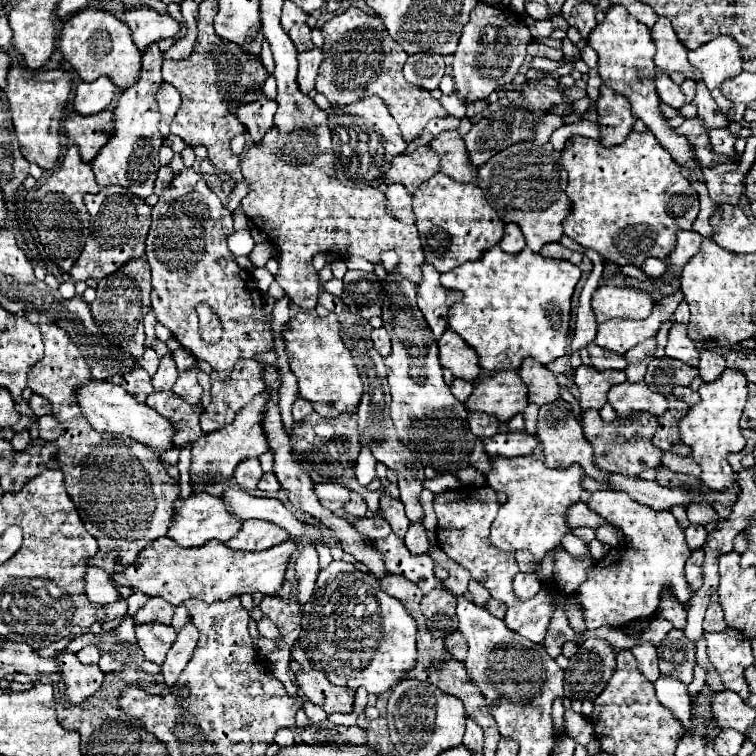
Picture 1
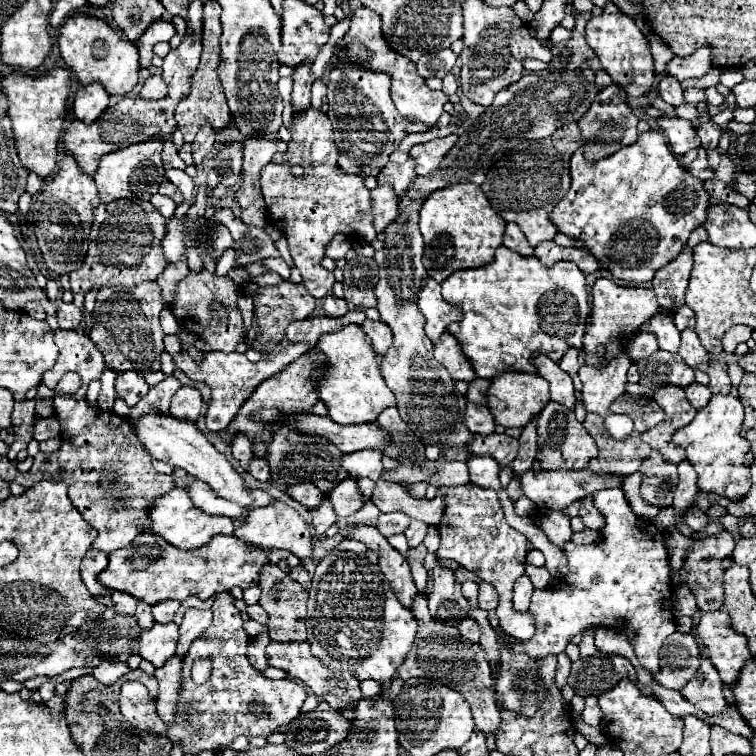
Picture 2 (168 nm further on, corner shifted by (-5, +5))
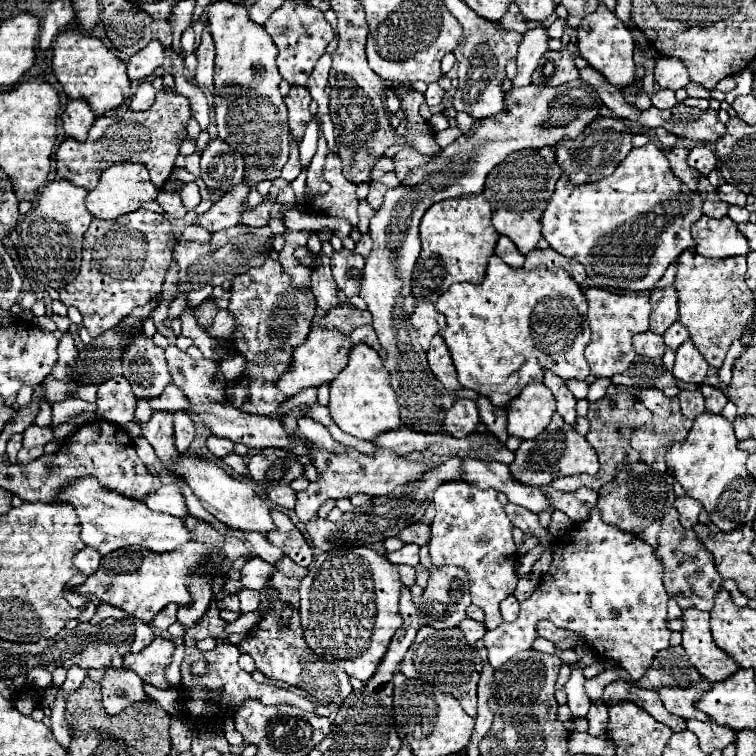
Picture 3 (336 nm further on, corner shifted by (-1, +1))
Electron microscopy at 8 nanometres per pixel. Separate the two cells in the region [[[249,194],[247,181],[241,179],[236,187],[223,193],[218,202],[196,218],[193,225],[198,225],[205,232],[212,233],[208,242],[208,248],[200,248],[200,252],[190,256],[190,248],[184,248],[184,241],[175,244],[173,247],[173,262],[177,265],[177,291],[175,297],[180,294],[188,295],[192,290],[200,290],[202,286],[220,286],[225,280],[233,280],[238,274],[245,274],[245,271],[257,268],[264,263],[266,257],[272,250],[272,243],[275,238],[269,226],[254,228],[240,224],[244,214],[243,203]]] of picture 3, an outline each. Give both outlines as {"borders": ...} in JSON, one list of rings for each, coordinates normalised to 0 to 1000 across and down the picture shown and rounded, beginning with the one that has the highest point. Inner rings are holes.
{"borders":[[[[319,237],[312,247],[295,255],[288,267],[282,269],[282,272],[259,288],[255,298],[262,298],[271,307],[288,308],[307,299],[313,299],[323,283],[321,269],[329,257],[327,239]]],[[[317,296],[299,304],[280,308],[275,320],[275,328],[265,328],[265,333],[251,339],[251,328],[243,328],[243,319],[231,323],[229,327],[229,347],[234,351],[234,385],[231,393],[238,389],[249,390],[254,384],[265,384],[267,378],[291,378],[298,370],[308,370],[315,362],[324,362],[324,358],[340,354],[349,348],[352,340],[360,331],[360,321],[364,315],[356,299],[336,302]]]]}

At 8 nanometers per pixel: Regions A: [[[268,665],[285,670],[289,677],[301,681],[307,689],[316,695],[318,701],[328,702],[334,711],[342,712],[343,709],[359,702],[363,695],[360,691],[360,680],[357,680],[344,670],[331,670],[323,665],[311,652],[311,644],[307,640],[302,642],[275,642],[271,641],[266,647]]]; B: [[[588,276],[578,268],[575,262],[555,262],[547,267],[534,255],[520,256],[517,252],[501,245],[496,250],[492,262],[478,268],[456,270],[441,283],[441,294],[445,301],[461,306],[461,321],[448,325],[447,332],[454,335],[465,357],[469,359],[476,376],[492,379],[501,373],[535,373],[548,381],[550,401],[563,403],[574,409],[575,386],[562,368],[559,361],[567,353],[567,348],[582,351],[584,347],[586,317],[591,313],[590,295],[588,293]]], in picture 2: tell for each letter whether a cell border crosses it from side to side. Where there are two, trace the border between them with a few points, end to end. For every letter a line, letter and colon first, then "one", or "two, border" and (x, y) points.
A: one
B: two, border (558, 363), (541, 353), (533, 361), (534, 371)

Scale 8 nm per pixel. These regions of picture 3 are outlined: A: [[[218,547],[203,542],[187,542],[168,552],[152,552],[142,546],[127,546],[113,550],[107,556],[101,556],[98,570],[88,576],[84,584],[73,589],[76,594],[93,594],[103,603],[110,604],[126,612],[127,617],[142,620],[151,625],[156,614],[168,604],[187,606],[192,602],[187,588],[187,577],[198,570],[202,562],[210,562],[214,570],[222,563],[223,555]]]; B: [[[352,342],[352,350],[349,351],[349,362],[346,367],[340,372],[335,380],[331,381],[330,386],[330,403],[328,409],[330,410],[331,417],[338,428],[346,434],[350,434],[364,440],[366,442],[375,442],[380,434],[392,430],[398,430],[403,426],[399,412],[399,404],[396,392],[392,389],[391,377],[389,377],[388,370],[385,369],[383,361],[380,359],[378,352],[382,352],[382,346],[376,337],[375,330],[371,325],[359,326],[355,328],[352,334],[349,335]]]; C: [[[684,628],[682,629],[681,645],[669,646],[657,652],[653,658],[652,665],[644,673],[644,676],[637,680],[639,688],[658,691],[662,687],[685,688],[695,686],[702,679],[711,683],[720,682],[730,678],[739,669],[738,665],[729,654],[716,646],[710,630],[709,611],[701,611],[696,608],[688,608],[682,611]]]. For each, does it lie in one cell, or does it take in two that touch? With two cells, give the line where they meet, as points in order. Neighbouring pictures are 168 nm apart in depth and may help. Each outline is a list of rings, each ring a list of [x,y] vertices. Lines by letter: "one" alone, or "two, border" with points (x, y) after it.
A: one
B: two, border (353, 345), (357, 342), (363, 342), (377, 352)
C: two, border (681, 645), (687, 658), (703, 678)

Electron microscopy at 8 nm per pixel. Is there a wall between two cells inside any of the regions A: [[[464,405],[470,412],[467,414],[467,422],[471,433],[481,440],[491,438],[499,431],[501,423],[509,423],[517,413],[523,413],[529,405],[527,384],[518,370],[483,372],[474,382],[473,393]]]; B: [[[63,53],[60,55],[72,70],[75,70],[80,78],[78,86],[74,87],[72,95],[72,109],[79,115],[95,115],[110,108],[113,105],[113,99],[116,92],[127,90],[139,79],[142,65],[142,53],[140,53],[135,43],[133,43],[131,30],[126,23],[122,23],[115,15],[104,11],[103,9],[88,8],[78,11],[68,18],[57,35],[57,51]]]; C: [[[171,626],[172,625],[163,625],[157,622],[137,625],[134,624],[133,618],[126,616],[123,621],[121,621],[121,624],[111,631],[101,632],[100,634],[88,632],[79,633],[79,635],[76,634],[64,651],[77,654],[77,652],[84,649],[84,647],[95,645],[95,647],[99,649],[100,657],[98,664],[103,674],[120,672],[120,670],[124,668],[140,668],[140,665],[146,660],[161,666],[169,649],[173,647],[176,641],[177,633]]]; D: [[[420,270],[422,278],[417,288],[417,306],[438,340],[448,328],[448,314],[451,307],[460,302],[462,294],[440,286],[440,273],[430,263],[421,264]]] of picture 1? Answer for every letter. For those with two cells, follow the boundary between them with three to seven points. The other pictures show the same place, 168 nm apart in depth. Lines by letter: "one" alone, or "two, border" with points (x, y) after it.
A: two, border (470, 412), (482, 411), (490, 414), (500, 423)
B: two, border (81, 82), (94, 80), (103, 75), (109, 79), (118, 91)
C: two, border (135, 624), (136, 643), (145, 660)
D: one

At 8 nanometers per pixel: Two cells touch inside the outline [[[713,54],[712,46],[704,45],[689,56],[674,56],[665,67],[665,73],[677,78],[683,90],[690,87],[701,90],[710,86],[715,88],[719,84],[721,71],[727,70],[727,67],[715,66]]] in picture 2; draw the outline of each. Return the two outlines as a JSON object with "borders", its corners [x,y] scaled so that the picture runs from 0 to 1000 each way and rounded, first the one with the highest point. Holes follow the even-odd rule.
{"borders":[[[[931,60],[911,74],[892,74],[880,89],[880,97],[896,103],[901,110],[910,103],[929,103],[942,90],[950,90],[952,94],[962,93],[962,89],[943,85],[943,71],[942,61]]],[[[942,90],[933,98],[929,103],[910,103],[901,108],[901,114],[903,119],[909,119],[913,115],[926,116],[927,119],[939,116],[939,114],[944,114],[944,116],[951,111],[952,98],[955,95],[950,93],[950,90]]]]}

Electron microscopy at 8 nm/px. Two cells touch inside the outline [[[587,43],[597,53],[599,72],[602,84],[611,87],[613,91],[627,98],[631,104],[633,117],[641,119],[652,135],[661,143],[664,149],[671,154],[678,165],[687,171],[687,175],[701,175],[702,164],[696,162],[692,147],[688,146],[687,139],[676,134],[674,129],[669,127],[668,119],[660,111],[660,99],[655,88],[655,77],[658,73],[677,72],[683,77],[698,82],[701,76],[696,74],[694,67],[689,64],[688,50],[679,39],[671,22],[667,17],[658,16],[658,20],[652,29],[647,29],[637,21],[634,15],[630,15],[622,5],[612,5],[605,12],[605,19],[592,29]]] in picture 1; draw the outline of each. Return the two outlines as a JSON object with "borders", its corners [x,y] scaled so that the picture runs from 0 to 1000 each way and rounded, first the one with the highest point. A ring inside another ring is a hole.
{"borders":[[[[810,7],[800,16],[800,25],[783,38],[776,57],[790,70],[792,95],[796,111],[808,115],[811,120],[829,130],[835,138],[837,155],[848,157],[862,179],[874,189],[878,197],[888,204],[897,218],[909,226],[909,231],[927,231],[929,217],[921,214],[915,194],[910,193],[909,184],[894,177],[892,171],[885,168],[884,157],[873,147],[873,131],[866,116],[866,102],[872,93],[865,83],[868,71],[866,57],[864,57],[860,40],[843,28],[839,20],[833,20],[823,7]]],[[[870,21],[866,34],[860,38],[860,46],[866,57],[868,71],[865,83],[872,97],[896,95],[903,98],[903,102],[923,108],[927,101],[921,98],[918,89],[911,85],[910,66],[898,52],[888,29],[882,22]]]]}

